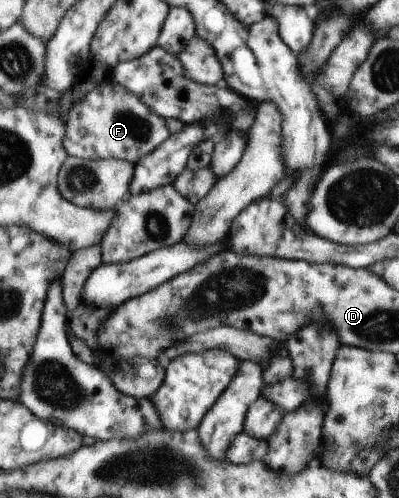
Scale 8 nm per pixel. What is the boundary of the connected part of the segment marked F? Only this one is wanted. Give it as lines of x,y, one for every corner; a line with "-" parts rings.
109,79
78,99
64,120
67,156
81,159
118,159
135,165
141,156
151,153
170,136
163,118
150,111
136,95

